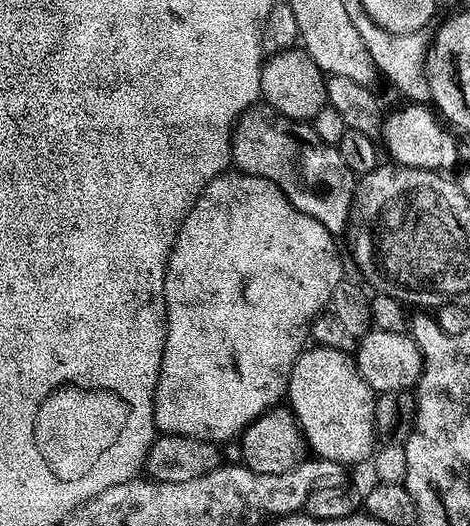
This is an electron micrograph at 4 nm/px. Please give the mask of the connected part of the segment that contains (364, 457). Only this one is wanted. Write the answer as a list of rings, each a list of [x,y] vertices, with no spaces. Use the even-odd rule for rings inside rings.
[[[317,344],[303,349],[290,373],[286,398],[302,428],[307,447],[315,450],[323,463],[343,462],[350,468],[373,459],[374,438],[379,437],[374,406],[376,392],[364,380],[351,355]]]

